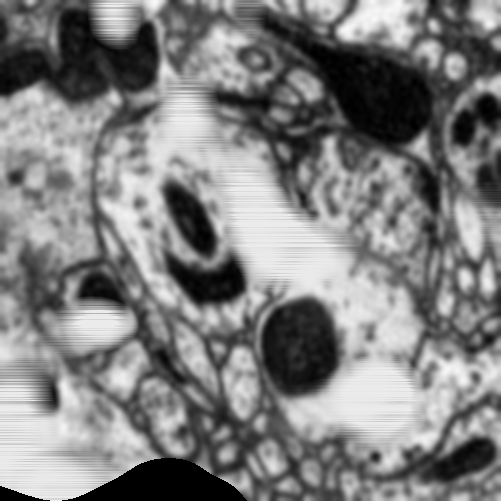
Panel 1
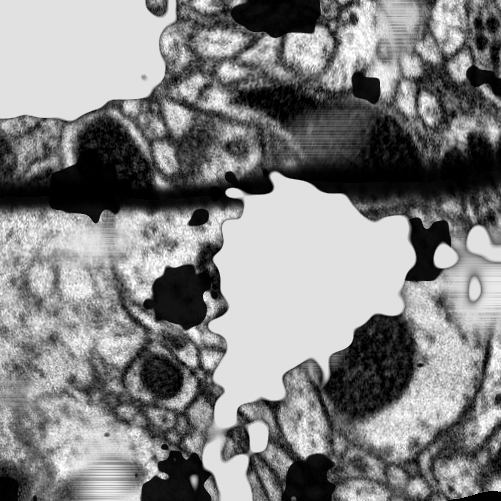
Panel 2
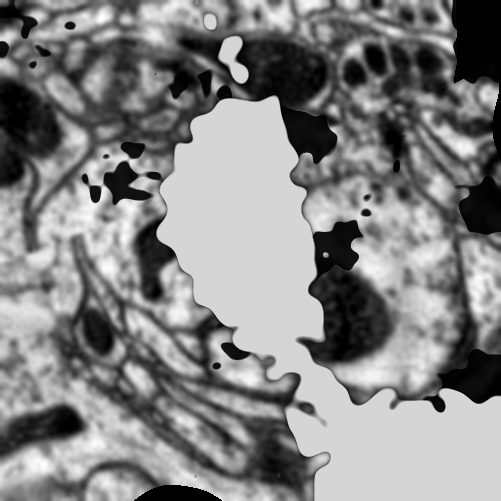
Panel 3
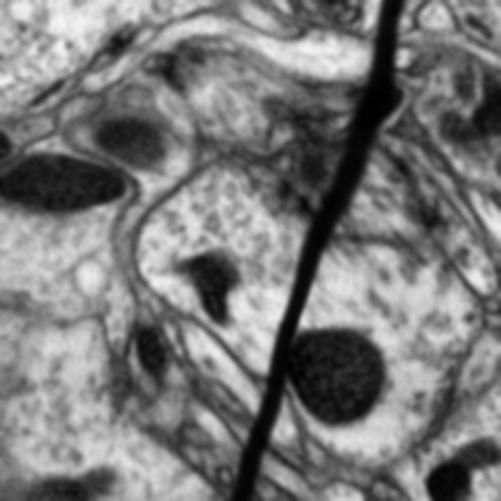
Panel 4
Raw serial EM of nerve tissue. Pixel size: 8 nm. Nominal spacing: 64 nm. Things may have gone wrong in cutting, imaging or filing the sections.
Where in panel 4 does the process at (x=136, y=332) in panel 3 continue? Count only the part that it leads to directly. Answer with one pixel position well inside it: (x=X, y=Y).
(x=208, y=354)

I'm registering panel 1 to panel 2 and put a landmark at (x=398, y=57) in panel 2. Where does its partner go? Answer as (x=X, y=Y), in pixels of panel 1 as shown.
(x=428, y=22)

